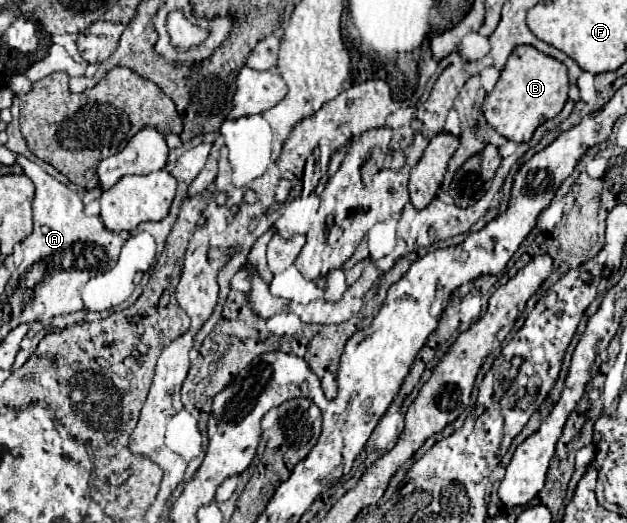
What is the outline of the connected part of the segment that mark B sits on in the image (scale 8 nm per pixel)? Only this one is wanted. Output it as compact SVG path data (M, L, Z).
M520 45L508 57L508 63L494 87L482 103L486 121L506 139L524 143L530 141L536 127L554 119L568 101L568 73L566 65L540 53L536 47Z

